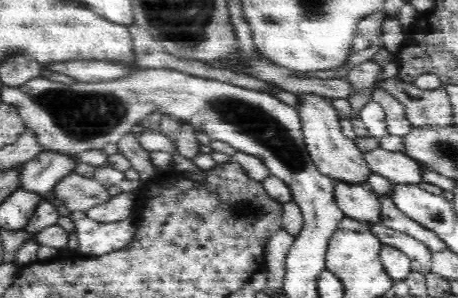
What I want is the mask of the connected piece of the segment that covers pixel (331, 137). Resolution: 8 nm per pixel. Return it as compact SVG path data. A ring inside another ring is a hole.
M299 94L297 97L301 97L295 107L301 117L302 138L319 173L327 177L333 176L333 180L343 180L343 184L357 185L369 181L369 174L372 173L364 154L353 140L343 135L339 123L340 112L331 105L331 99L317 94Z

